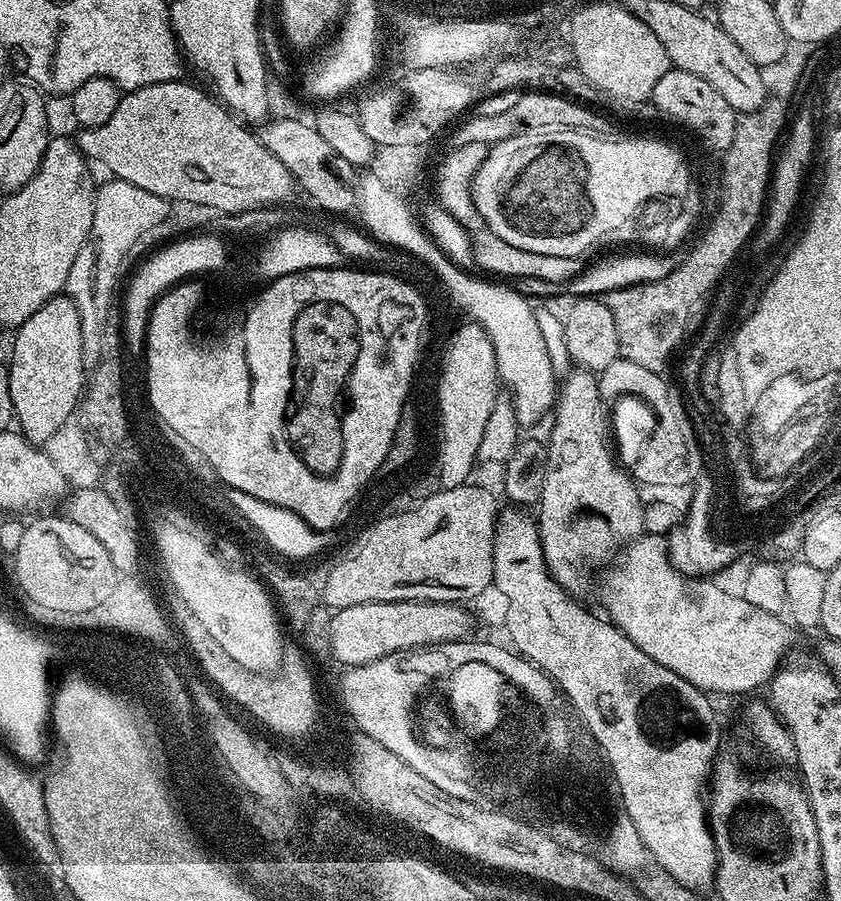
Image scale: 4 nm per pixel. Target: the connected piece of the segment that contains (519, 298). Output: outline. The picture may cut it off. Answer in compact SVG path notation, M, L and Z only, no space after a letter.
M444 264L438 270L438 278L448 280L460 304L472 315L480 316L482 326L492 339L494 358L497 360L497 377L508 386L507 391L515 406L515 416L521 427L528 428L551 413L558 395L558 378L550 366L550 354L546 354L546 342L542 342L542 330L538 330L537 309L528 305L520 292L507 288L507 283L479 280L462 272L454 264Z

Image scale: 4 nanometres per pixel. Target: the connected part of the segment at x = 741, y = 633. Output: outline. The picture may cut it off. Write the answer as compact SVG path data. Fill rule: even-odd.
M643 535L627 549L626 555L628 560L617 559L607 569L603 611L607 619L625 632L647 656L654 658L654 662L666 666L666 670L674 670L674 674L686 678L686 682L706 694L725 692L728 696L763 689L785 663L793 629L787 623L784 625L779 615L752 606L742 595L711 584L711 579L689 576L680 580L680 576L664 564L664 544L660 544L660 539L647 540Z

